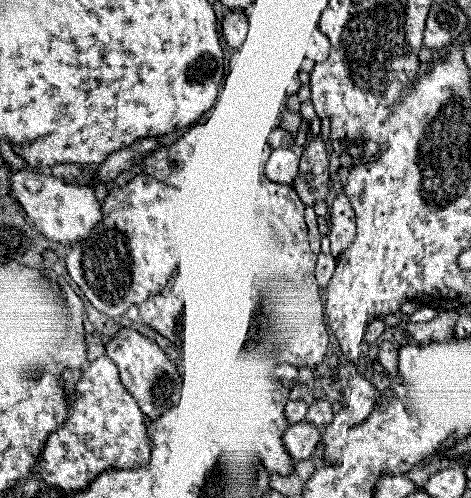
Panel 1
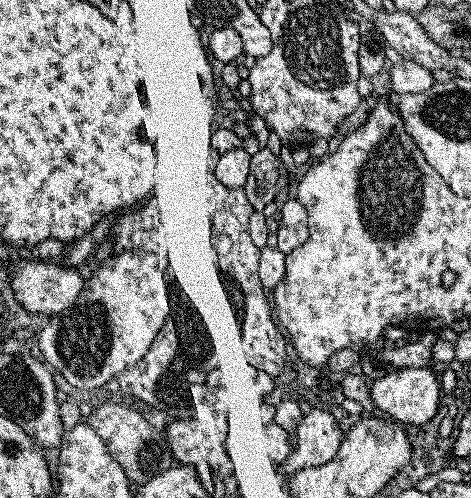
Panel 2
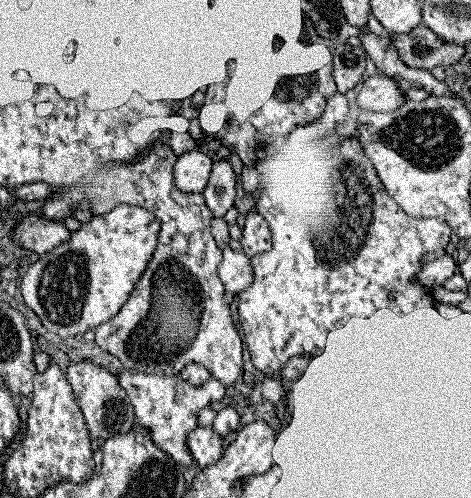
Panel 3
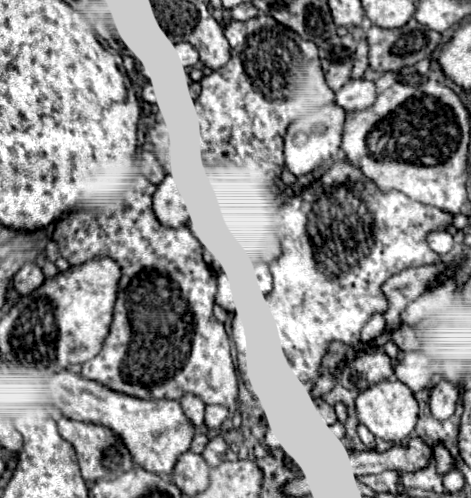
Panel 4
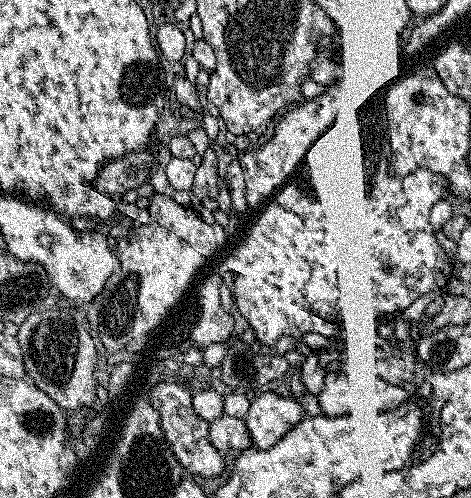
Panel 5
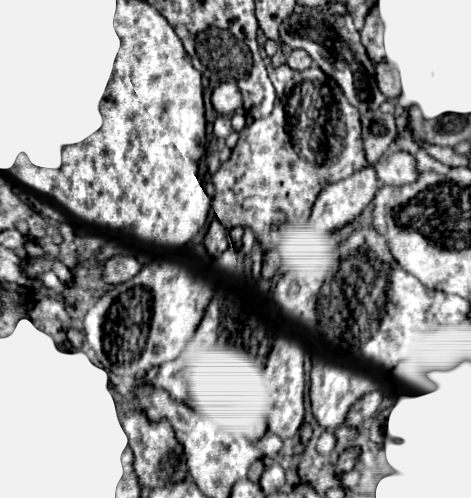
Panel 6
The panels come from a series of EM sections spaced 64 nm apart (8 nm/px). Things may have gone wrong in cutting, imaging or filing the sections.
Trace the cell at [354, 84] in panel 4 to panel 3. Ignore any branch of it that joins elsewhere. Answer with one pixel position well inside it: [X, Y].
[380, 94]

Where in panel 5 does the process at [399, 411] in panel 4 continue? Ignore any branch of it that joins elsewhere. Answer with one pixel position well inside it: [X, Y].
[344, 395]

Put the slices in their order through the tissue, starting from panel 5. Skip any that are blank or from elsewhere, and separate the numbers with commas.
5, 1, 2, 3, 6, 4

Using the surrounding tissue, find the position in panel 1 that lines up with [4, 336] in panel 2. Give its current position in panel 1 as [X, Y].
[27, 256]

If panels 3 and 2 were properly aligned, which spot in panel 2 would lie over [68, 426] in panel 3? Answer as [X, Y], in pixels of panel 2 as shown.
[102, 478]

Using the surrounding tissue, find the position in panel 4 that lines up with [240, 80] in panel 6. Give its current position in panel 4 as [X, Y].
[191, 38]

